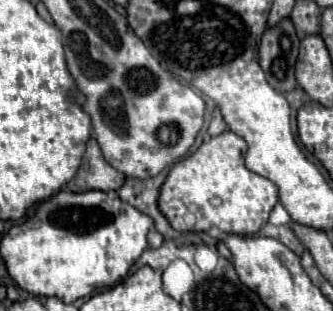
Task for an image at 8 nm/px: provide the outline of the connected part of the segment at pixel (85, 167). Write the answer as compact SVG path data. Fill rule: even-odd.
M91 137L87 141L87 151L81 169L77 175L67 183L69 191L85 191L85 189L99 189L99 191L117 191L123 185L125 177L103 163L101 159L101 149L97 141Z

